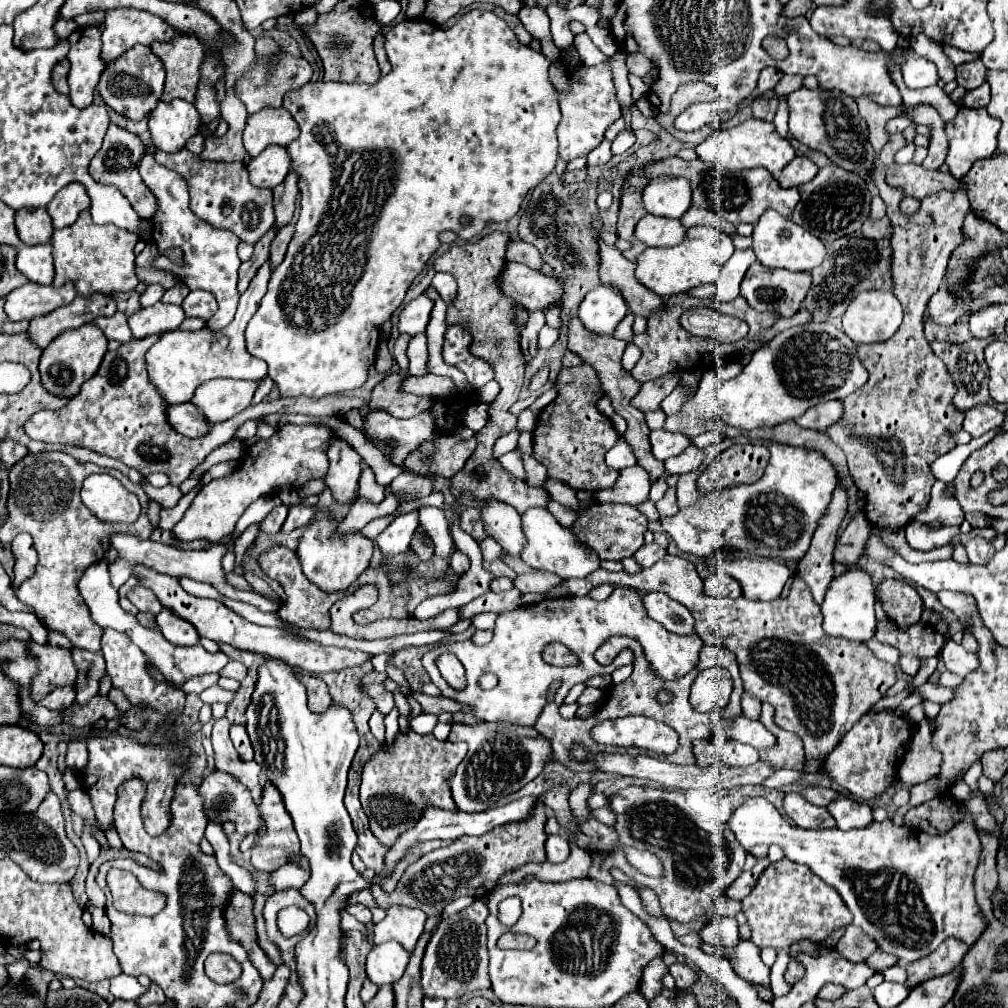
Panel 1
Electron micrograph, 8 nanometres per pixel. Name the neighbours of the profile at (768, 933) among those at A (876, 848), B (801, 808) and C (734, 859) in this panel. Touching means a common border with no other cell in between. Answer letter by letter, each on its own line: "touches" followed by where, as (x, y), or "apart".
A: touches (825, 883)
B: apart
C: apart

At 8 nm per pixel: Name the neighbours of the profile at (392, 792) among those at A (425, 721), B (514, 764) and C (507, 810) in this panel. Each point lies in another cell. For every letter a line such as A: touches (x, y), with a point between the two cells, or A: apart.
A: touches (420, 733)
B: touches (456, 769)
C: touches (421, 814)

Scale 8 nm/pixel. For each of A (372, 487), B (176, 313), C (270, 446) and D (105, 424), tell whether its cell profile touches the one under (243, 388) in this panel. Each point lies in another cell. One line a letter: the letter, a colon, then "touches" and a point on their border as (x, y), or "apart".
A: apart
B: apart
C: apart
D: touches (231, 416)

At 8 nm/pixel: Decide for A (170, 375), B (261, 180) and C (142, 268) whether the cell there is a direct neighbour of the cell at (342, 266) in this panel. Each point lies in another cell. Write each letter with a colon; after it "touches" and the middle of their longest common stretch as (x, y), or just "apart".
A: touches (247, 324)
B: touches (290, 157)
C: apart

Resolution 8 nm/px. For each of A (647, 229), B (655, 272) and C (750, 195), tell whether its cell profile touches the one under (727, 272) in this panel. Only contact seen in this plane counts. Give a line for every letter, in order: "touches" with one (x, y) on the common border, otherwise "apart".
A: apart
B: touches (722, 266)
C: apart

